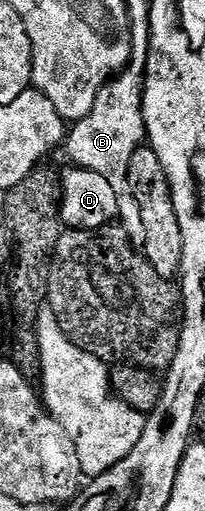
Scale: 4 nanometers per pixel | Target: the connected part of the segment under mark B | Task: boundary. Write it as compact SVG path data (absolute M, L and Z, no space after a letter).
M106 99L69 128L64 151L70 154L71 164L92 173L100 173L115 185L130 182L130 162L147 138L146 117L138 115L138 107L110 107Z

